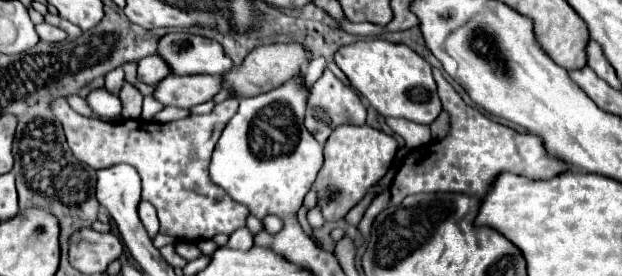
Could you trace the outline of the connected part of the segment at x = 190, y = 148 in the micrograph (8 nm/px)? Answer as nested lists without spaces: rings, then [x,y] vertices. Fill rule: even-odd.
[[[64,98],[52,100],[50,110],[60,120],[68,146],[76,160],[80,160],[82,164],[86,164],[94,170],[114,166],[114,164],[130,164],[136,168],[136,172],[142,178],[142,200],[150,202],[158,212],[160,234],[168,234],[178,242],[198,242],[198,240],[210,240],[216,234],[232,234],[238,228],[246,226],[246,218],[250,212],[242,204],[228,198],[228,194],[210,180],[210,172],[208,172],[214,146],[216,146],[224,126],[238,110],[236,98],[228,98],[228,100],[220,102],[218,106],[214,106],[214,110],[210,114],[188,116],[184,120],[166,122],[166,124],[150,122],[150,120],[142,120],[142,118],[122,120],[122,122],[104,122],[98,118],[86,118],[86,116],[74,112]]]

